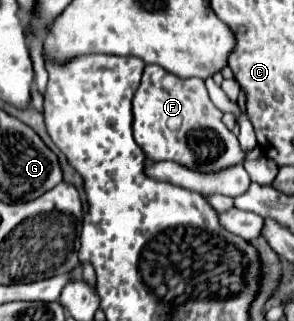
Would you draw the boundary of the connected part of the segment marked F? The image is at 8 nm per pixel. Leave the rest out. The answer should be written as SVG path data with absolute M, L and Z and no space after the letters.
M150 64L144 68L142 82L132 98L132 130L134 140L140 144L146 158L172 160L190 170L198 170L204 174L220 172L246 160L262 158L262 150L242 150L238 138L232 130L228 130L222 122L222 112L212 104L206 84L200 78L178 78L158 64Z

